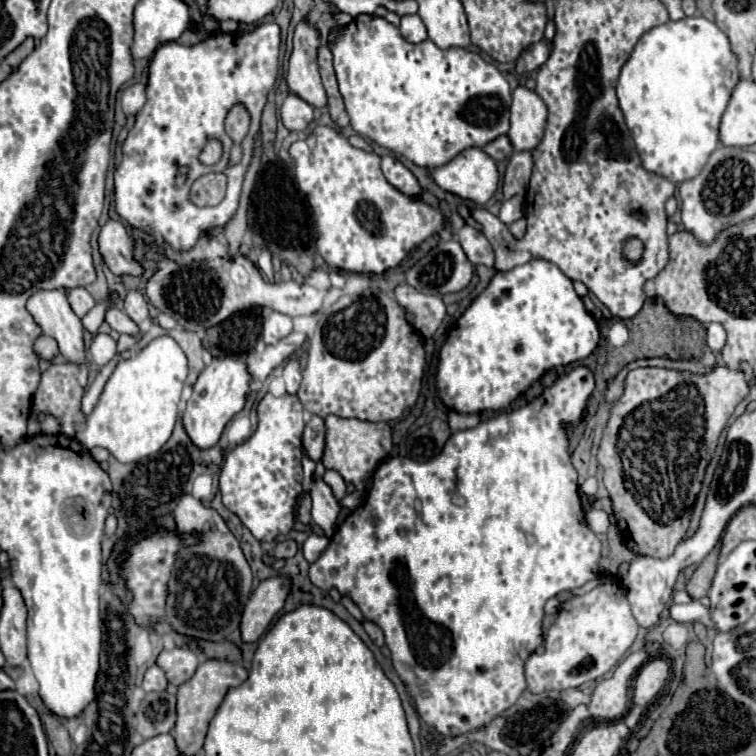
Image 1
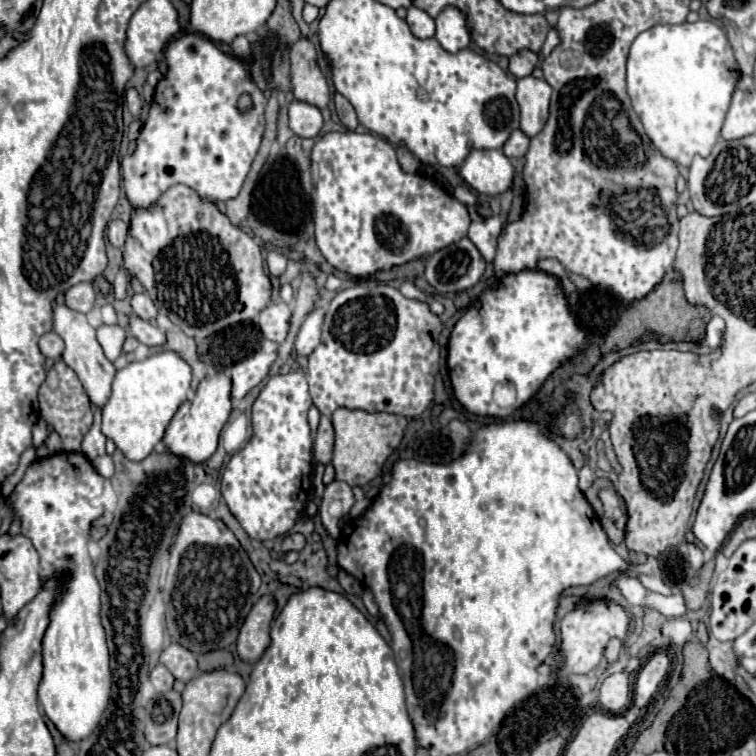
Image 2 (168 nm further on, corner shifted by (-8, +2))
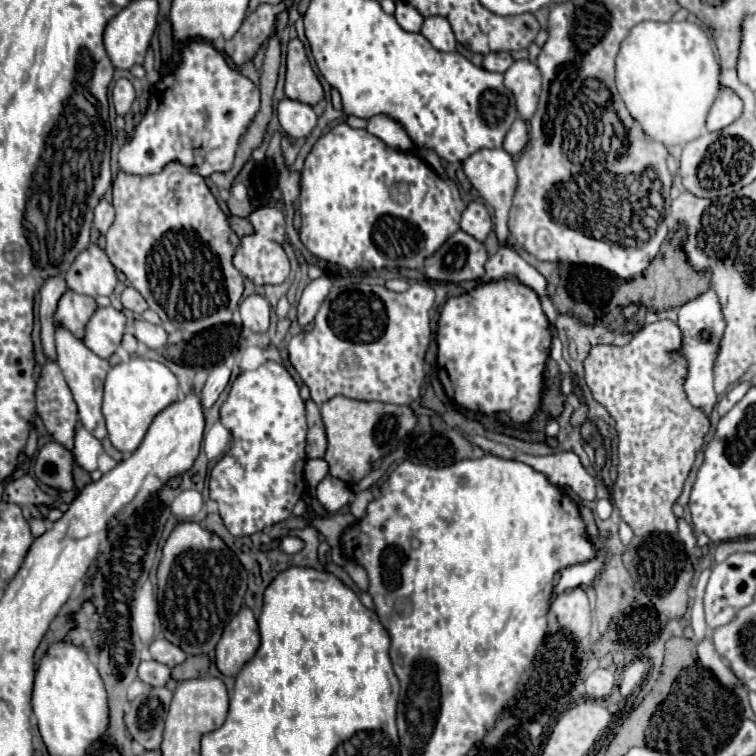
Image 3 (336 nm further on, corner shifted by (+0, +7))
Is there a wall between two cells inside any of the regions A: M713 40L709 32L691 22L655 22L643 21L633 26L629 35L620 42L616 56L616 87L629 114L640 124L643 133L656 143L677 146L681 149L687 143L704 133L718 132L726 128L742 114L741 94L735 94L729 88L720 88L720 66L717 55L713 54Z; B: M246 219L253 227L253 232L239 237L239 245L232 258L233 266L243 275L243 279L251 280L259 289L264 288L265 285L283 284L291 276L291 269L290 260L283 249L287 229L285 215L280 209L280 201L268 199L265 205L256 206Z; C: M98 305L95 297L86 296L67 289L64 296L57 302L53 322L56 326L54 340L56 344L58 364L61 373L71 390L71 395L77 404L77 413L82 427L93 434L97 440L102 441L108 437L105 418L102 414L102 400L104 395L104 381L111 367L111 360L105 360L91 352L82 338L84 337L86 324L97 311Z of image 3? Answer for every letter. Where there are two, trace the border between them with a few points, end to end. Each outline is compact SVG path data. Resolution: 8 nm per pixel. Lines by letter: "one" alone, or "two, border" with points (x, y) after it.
A: two, border (720, 88), (706, 115), (705, 129), (707, 131)
B: one
C: two, border (56, 327), (65, 327), (81, 339)

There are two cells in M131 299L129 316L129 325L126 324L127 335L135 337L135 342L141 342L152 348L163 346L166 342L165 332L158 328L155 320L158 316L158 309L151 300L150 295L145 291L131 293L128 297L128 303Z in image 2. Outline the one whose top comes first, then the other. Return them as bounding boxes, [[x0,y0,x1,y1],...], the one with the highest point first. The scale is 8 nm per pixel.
[[128,291,158,322],[126,313,166,348]]

